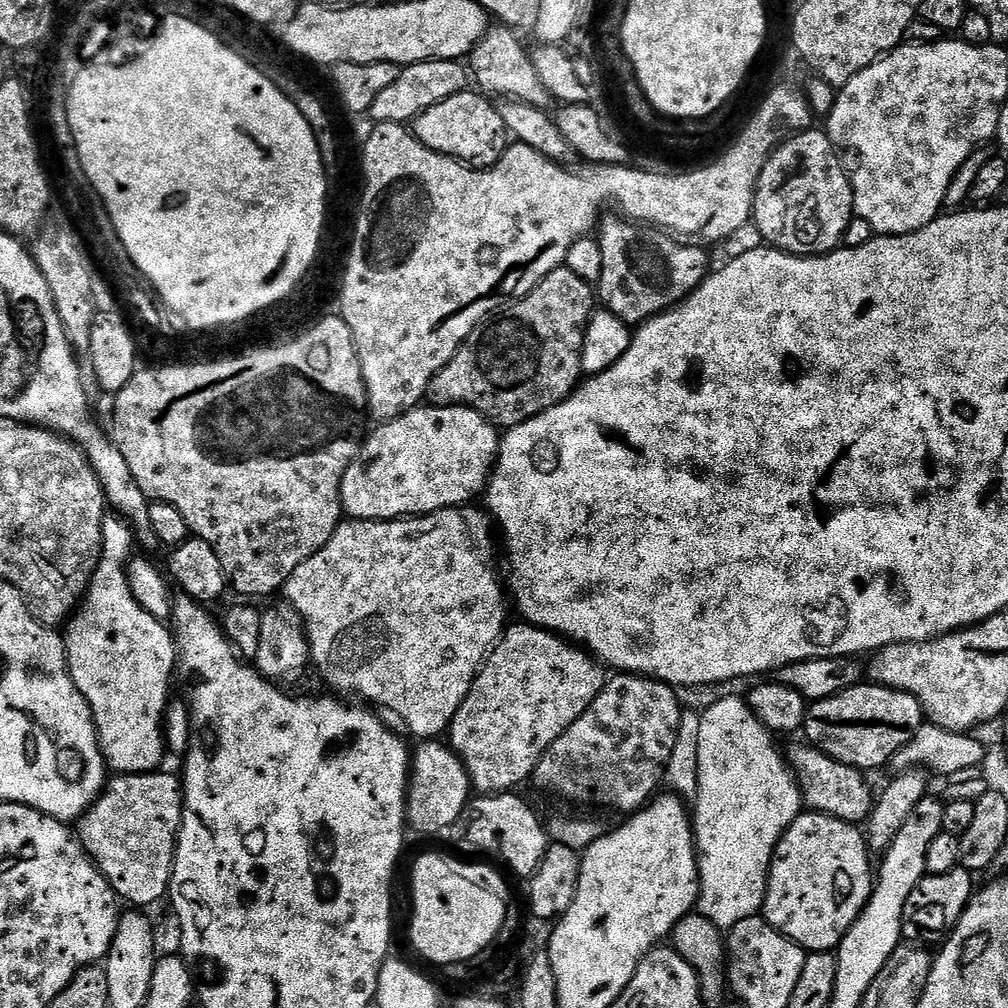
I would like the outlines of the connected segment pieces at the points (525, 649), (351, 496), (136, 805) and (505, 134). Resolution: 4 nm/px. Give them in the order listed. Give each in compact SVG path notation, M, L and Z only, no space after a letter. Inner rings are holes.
M527 622L519 623L513 623L507 629L496 668L490 673L488 670L481 671L472 685L472 692L452 719L450 747L467 765L472 785L480 794L508 792L527 780L529 783L540 759L548 753L557 735L568 731L574 722L578 722L578 718L588 713L606 683L605 669L585 649L557 636L555 632L547 632Z
M421 406L385 427L388 429L380 440L380 453L369 462L368 469L344 489L344 510L351 519L402 520L433 516L436 512L475 501L472 499L488 488L502 453L502 436L497 425L472 408L435 407Z
M165 770L143 772L140 776L117 775L109 779L95 804L84 813L78 824L78 839L98 870L110 882L121 901L132 906L156 904L169 895L172 867L176 861L176 841L184 822L184 785L179 775L171 776Z
M461 94L446 104L424 112L414 122L414 134L427 148L443 156L452 156L476 166L495 166L500 163L509 147L510 133L504 126L501 109L496 109L490 101L483 100L488 99L483 95L472 95Z

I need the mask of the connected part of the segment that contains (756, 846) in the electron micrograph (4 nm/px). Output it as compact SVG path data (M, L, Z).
M728 696L717 704L712 704L705 710L704 716L699 717L700 722L700 771L698 773L698 793L694 798L694 835L696 837L696 850L700 861L700 895L698 897L699 915L710 918L714 926L721 930L731 930L744 920L753 919L763 909L764 899L768 893L768 876L772 872L772 862L776 859L776 848L780 845L788 827L802 814L802 793L795 772L792 771L785 753L780 753L776 745L777 737L762 723L749 706L747 699Z

